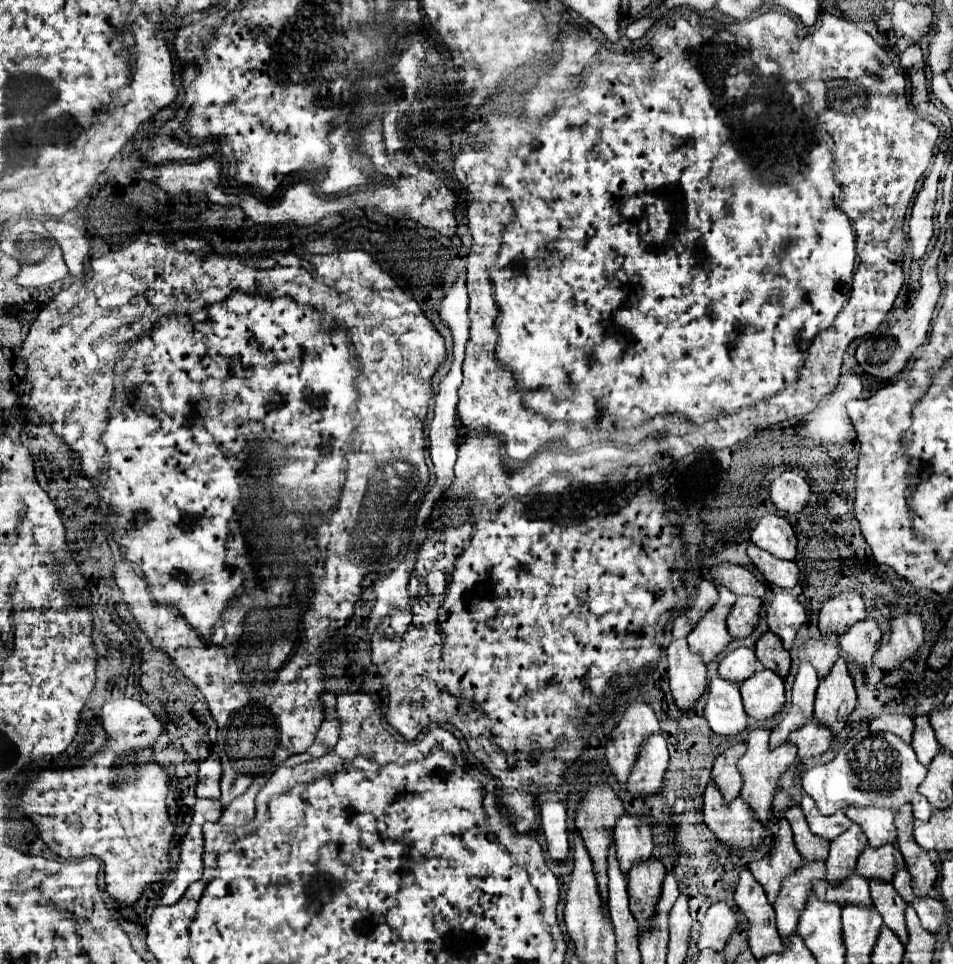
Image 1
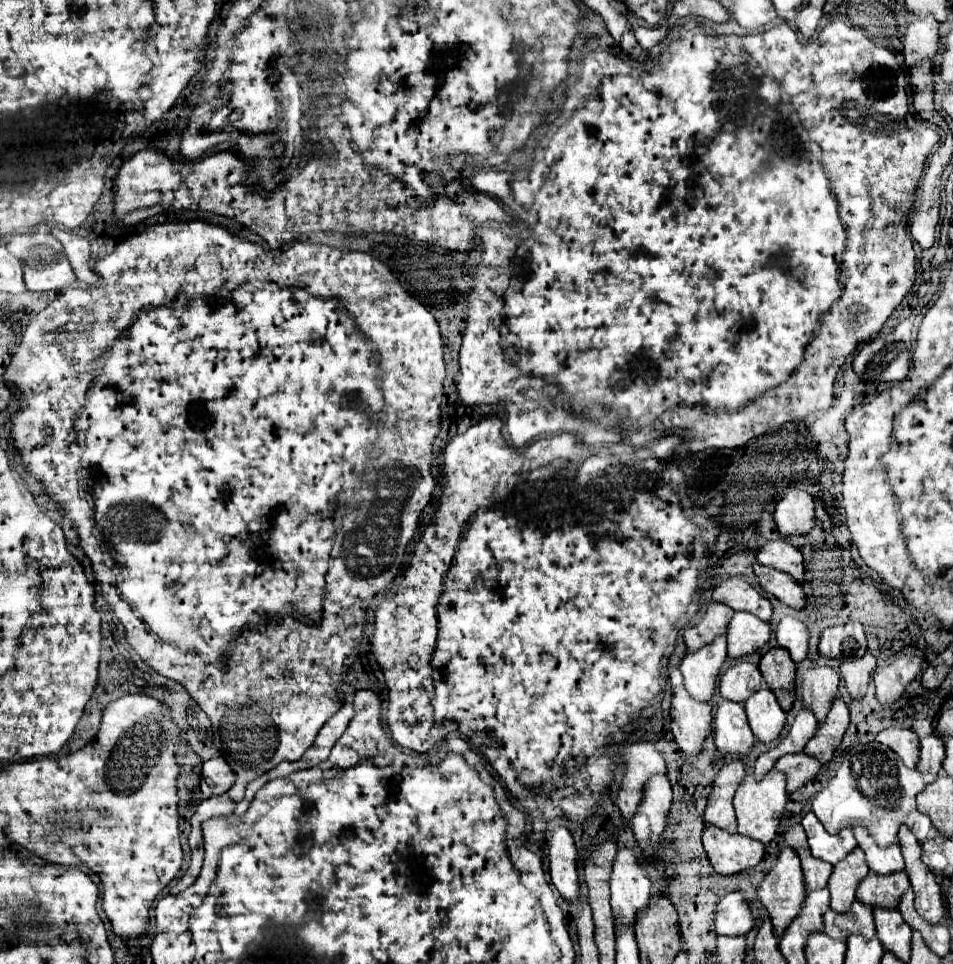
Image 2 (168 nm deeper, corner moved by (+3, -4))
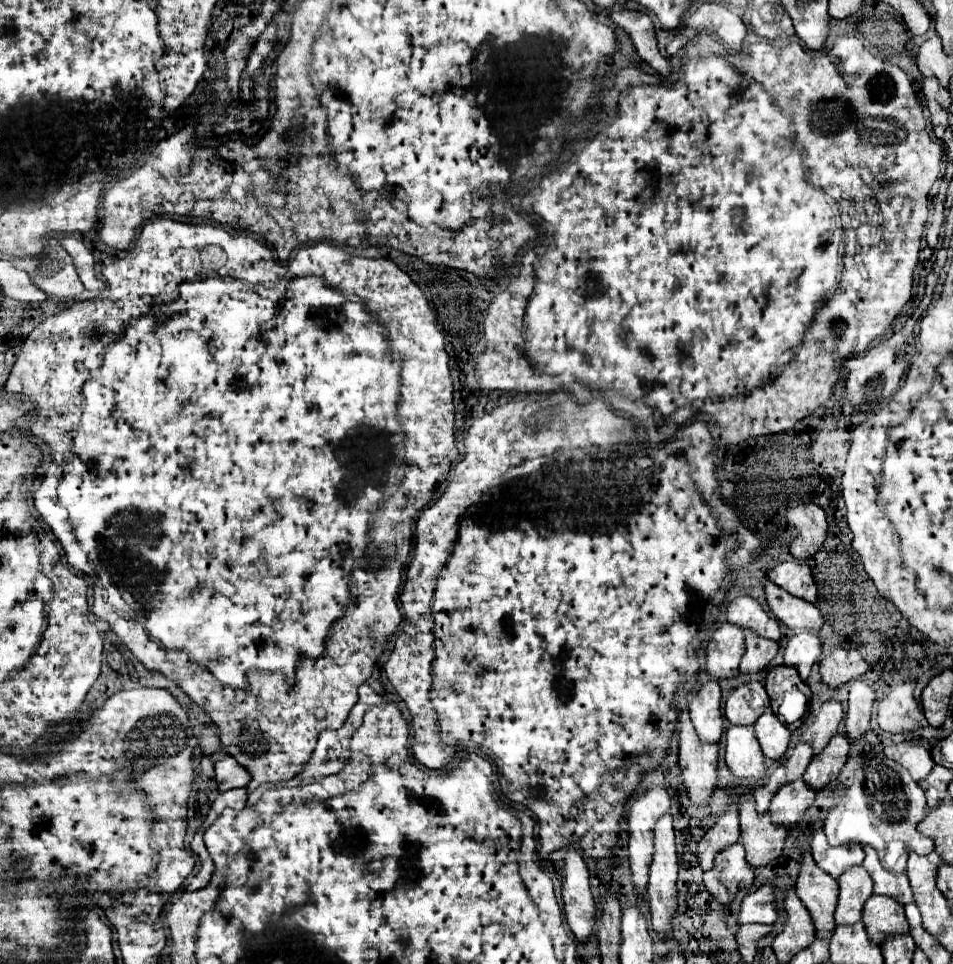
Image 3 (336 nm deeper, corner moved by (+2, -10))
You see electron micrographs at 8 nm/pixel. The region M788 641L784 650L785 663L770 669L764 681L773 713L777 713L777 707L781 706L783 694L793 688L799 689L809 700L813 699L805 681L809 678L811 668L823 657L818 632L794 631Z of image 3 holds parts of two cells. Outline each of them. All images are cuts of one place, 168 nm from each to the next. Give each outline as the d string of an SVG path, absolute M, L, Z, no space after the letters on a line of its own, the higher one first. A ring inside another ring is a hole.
M813 630L794 631L784 650L784 665L797 670L802 681L807 681L811 668L823 657L823 646L818 632Z
M783 664L770 669L768 673L764 687L770 697L770 708L773 713L777 713L777 707L781 706L783 694L793 688L799 689L809 700L813 699L810 687L802 681L796 669Z

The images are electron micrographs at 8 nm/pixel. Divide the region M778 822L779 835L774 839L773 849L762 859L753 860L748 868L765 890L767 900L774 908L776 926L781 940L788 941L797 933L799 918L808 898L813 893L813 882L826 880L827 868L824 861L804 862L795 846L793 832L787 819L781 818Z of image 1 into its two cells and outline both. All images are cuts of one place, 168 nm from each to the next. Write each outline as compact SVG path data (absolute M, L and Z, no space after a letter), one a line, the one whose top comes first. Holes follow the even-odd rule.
M781 818L778 822L779 835L774 839L771 852L758 861L753 860L748 866L755 880L765 890L772 906L780 893L783 879L804 865L787 819Z
M804 862L792 875L783 879L780 893L772 906L781 940L788 941L797 933L799 918L813 893L813 882L826 880L826 862Z

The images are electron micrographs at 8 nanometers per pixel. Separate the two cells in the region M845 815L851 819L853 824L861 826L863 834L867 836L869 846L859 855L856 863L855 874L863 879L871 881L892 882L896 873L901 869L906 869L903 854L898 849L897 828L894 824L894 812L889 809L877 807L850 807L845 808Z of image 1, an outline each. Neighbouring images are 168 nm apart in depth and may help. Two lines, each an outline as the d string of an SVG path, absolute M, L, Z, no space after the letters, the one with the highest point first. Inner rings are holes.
M850 807L845 808L844 813L853 824L861 826L863 834L867 836L869 846L873 849L878 850L888 845L898 848L894 812L877 807Z
M868 846L867 849L859 855L856 863L855 874L863 879L871 881L892 882L896 873L901 869L906 869L903 854L894 846L883 846L878 850Z

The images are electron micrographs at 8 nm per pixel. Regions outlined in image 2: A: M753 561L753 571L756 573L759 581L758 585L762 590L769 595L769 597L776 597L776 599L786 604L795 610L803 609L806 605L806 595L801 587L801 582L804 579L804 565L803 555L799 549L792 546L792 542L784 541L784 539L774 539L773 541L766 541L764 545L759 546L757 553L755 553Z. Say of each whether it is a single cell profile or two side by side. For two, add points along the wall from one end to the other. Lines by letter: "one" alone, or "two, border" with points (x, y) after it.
A: two, border (754, 561), (756, 560), (764, 565), (787, 572), (800, 584)

